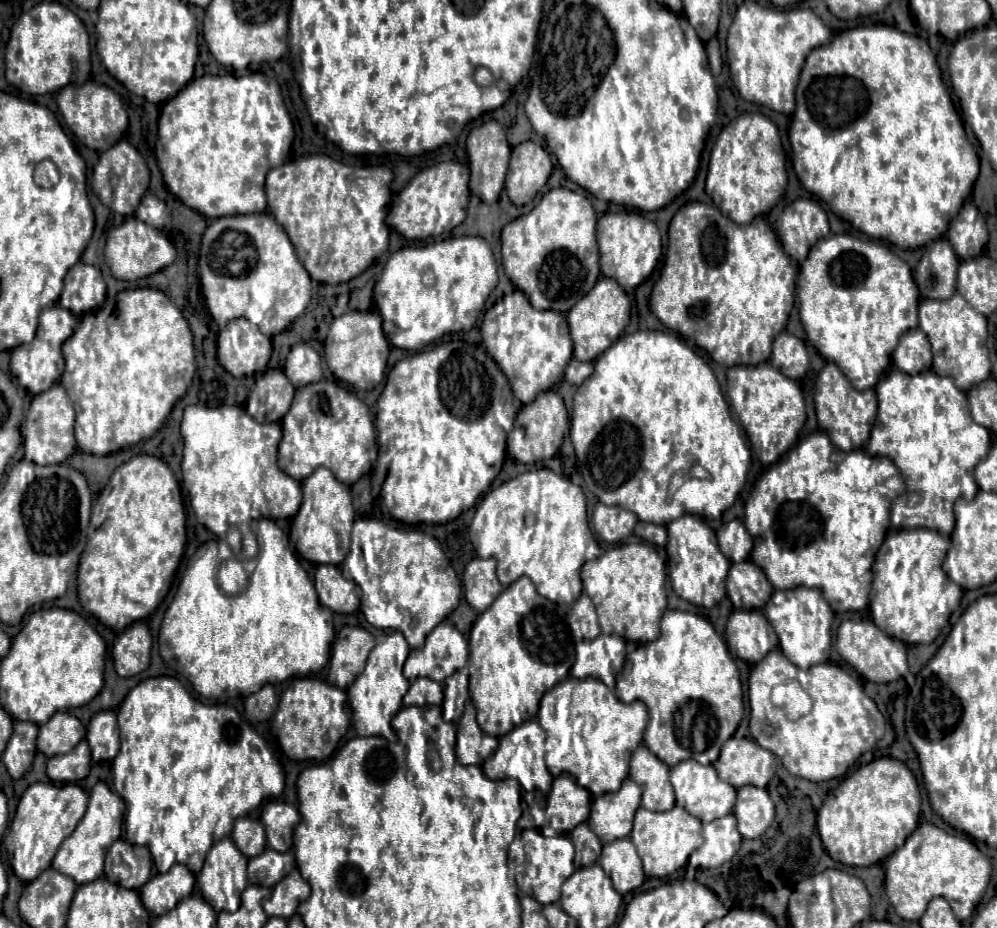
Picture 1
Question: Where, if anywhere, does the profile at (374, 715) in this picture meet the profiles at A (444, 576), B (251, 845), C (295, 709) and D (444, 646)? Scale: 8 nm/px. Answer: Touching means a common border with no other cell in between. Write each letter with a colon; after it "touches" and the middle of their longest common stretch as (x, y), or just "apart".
A: touches (403, 636)
B: apart
C: touches (348, 707)
D: touches (403, 667)

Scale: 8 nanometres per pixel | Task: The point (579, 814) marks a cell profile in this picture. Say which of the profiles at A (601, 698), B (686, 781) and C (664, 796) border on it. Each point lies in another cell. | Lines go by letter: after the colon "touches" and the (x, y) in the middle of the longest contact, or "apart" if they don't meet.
A: touches (577, 782)
B: apart
C: apart

